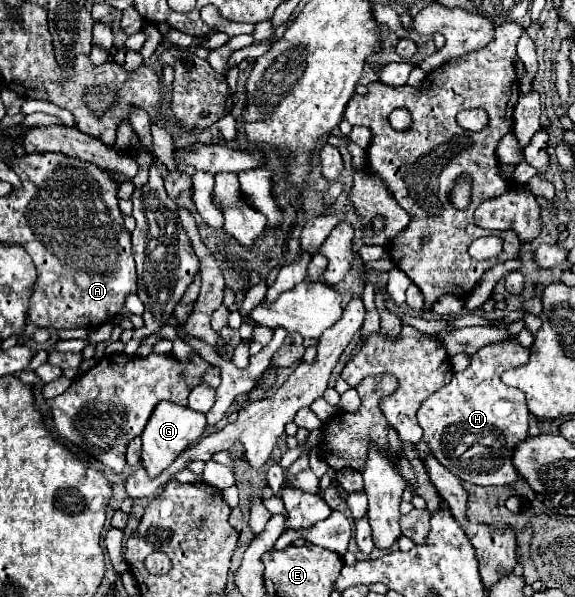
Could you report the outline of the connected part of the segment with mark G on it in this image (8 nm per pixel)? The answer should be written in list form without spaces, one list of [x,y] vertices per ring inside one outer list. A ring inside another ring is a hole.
[[[161,401],[155,407],[155,411],[151,413],[151,417],[145,425],[145,431],[141,435],[141,439],[143,439],[141,461],[143,461],[143,467],[147,469],[149,477],[157,477],[163,469],[167,469],[185,447],[189,447],[203,435],[205,425],[207,423],[205,423],[203,413],[197,413],[189,407],[183,407],[183,405],[177,405],[171,401]]]

